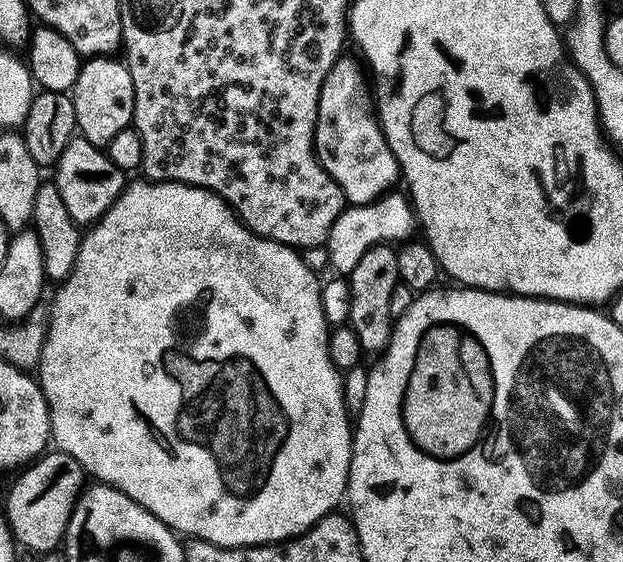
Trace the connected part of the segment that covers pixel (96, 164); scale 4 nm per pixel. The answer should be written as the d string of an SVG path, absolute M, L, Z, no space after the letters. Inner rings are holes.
M77 134L66 146L62 158L58 158L54 169L54 183L58 186L58 194L62 194L62 202L66 202L66 210L70 210L70 218L81 226L95 226L100 219L111 210L114 202L128 187L129 177L109 158L107 151L92 145L84 136Z

